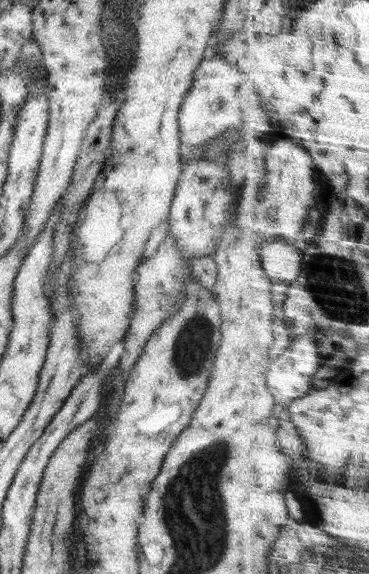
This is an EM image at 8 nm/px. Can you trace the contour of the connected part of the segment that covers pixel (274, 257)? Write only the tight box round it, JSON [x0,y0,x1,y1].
[261,239,303,282]

